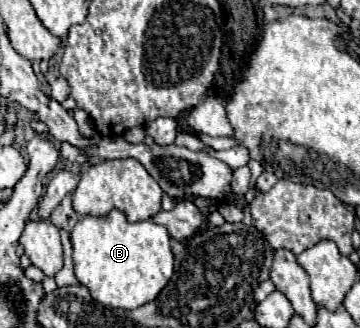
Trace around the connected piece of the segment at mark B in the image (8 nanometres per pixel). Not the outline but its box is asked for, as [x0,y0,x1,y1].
[71,210,175,310]

